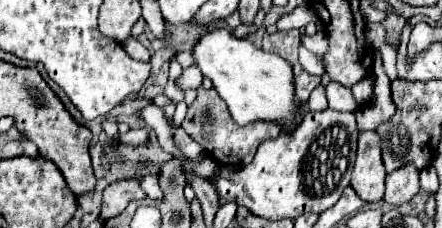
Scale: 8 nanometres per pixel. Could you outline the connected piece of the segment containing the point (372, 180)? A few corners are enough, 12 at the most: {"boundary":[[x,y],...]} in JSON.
{"boundary":[[377,130],[359,134],[351,186],[377,202],[385,190],[385,166]]}

